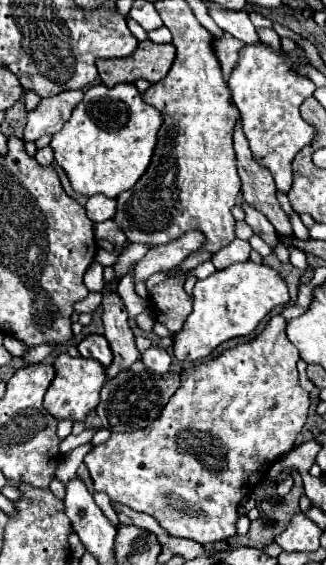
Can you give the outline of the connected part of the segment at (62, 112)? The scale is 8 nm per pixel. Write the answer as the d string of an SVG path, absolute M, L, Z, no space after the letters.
M66 90L62 94L42 98L40 104L28 112L24 140L34 142L44 134L56 134L64 126L66 118L70 118L72 108L82 100L82 94L82 90Z

